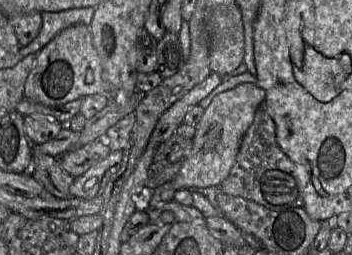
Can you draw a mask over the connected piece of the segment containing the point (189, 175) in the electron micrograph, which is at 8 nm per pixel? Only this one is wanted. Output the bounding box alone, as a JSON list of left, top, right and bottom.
[171,83,266,191]

